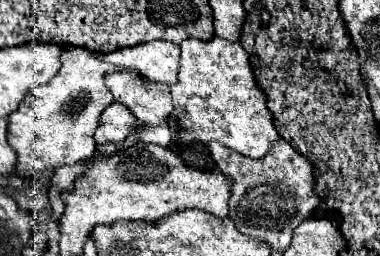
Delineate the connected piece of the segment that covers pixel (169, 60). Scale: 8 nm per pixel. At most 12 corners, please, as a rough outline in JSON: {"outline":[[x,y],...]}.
{"outline":[[148,41],[100,55],[174,85],[180,45]]}

